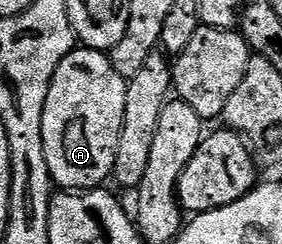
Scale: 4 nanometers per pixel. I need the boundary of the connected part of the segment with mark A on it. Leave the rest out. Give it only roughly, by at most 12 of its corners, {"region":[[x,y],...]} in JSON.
{"region":[[75,46],[56,66],[42,141],[51,181],[111,179],[127,81]]}

